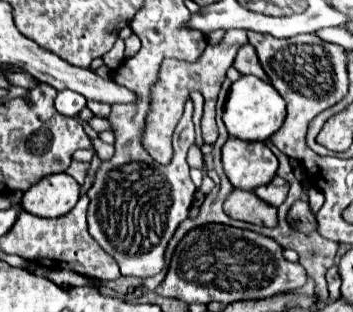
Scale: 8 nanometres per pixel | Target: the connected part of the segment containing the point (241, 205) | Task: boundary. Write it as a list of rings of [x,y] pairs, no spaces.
[[[234,189],[224,201],[224,213],[232,219],[240,219],[246,223],[276,227],[276,209],[266,205],[252,191]]]

